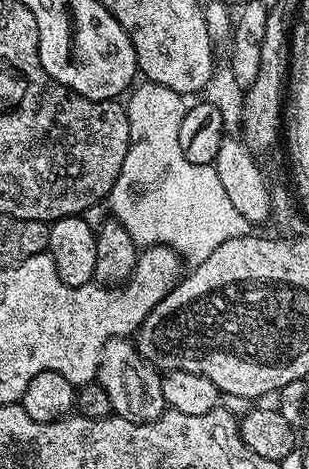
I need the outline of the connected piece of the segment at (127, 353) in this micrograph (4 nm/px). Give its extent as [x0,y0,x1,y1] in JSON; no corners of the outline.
[96,337,166,422]

